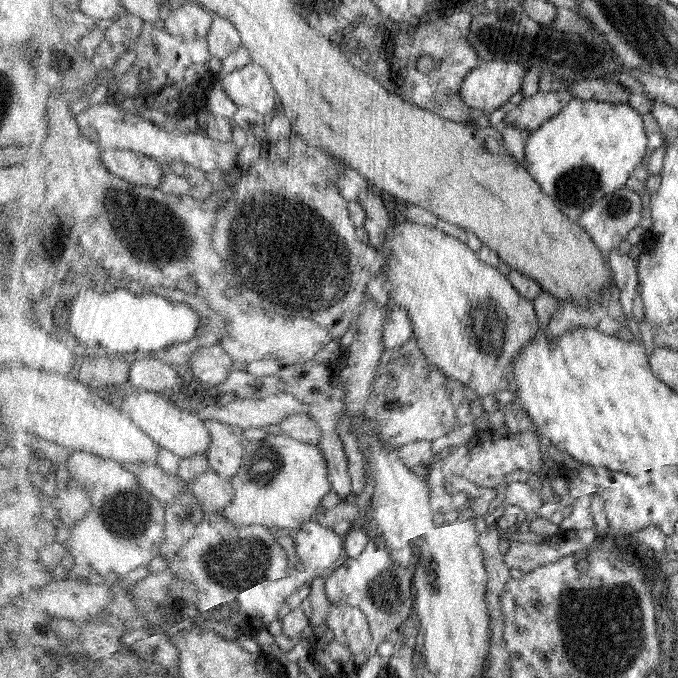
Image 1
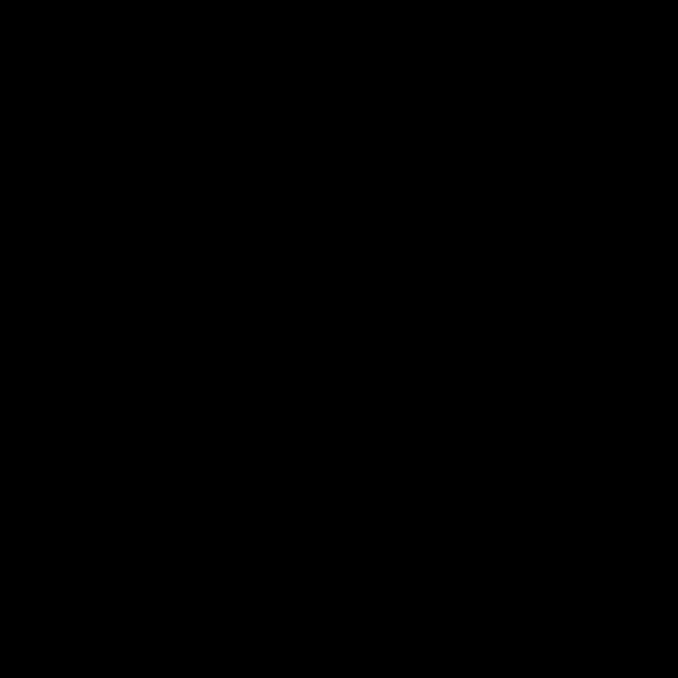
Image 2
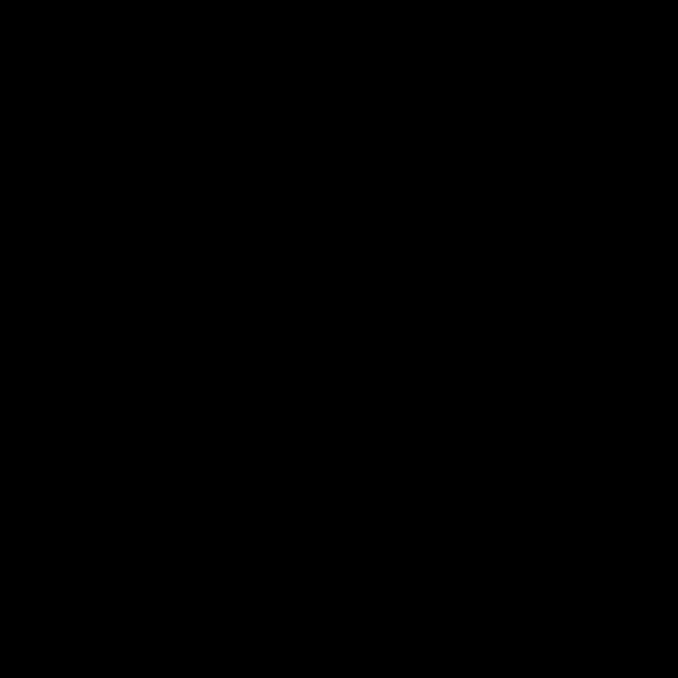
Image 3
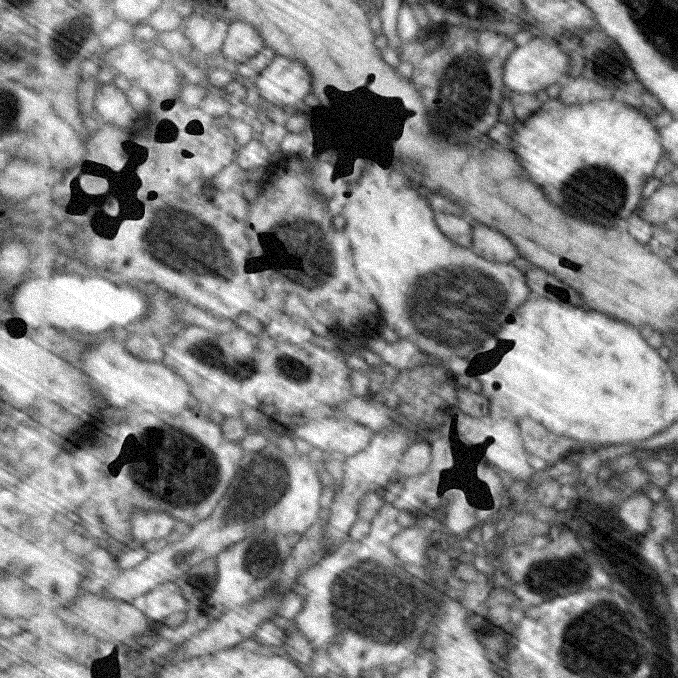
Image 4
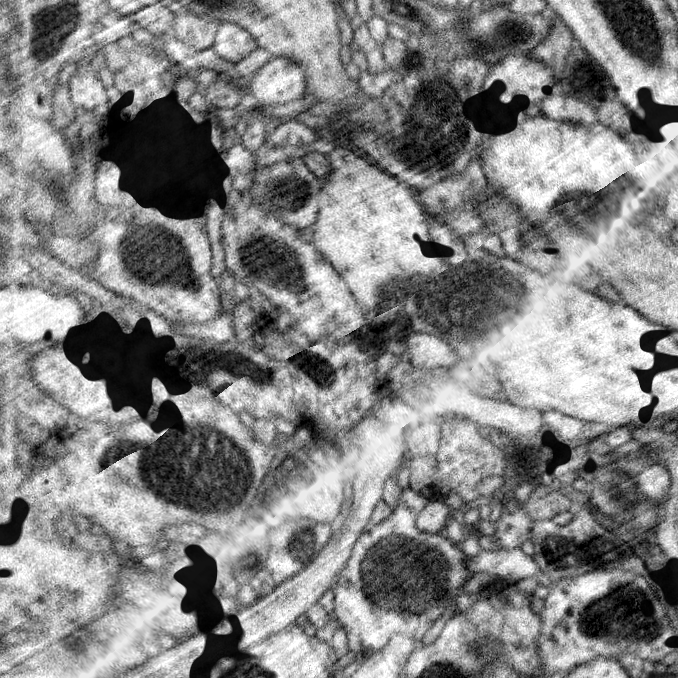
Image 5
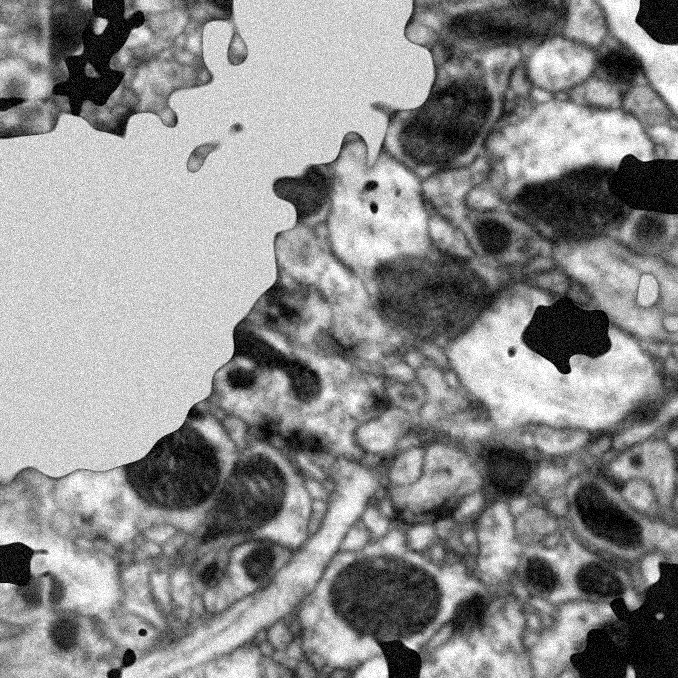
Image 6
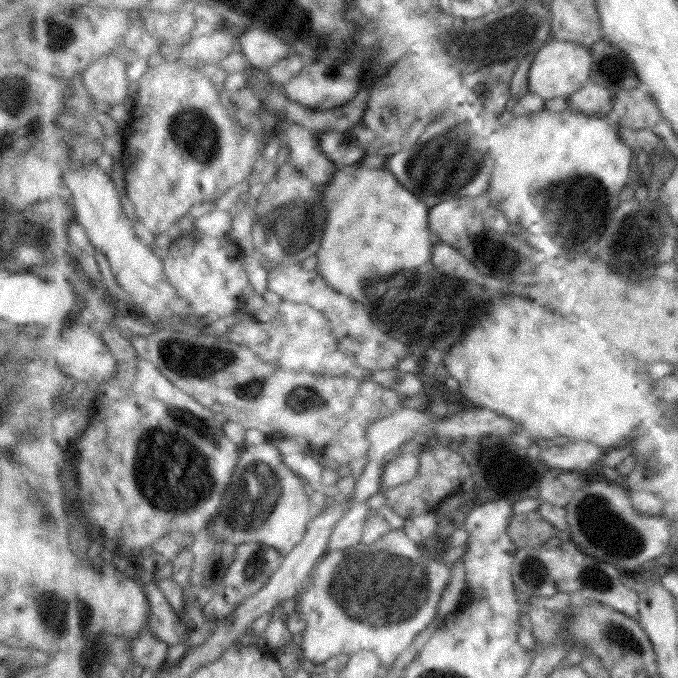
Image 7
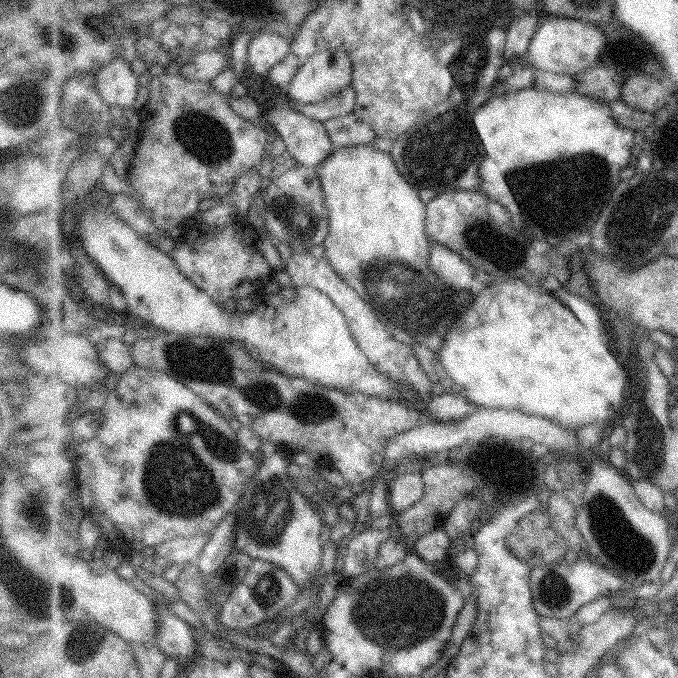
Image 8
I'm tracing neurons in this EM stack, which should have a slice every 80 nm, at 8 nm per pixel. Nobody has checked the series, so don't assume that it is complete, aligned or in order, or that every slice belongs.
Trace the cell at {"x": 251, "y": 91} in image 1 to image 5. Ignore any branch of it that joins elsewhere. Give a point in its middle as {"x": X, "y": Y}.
{"x": 280, "y": 80}

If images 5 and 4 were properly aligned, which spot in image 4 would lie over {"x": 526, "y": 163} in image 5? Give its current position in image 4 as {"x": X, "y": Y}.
{"x": 541, "y": 143}

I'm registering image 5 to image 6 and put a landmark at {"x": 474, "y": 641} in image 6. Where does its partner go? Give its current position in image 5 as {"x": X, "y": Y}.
{"x": 490, "y": 613}

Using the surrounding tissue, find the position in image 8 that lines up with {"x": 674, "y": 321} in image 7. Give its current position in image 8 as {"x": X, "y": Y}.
{"x": 670, "y": 291}

